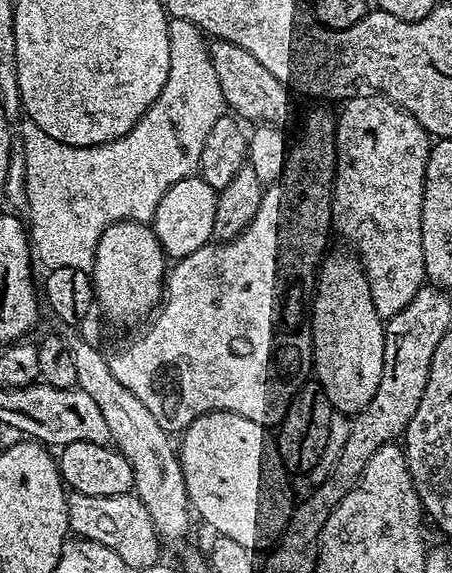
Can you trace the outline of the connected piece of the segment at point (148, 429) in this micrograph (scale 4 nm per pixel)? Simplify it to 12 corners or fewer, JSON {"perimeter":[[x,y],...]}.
{"perimeter":[[75,332],[78,389],[96,401],[164,543],[189,530],[170,435]]}

